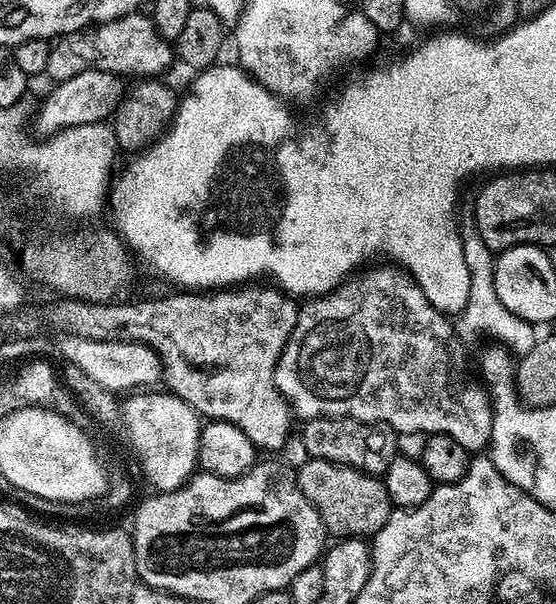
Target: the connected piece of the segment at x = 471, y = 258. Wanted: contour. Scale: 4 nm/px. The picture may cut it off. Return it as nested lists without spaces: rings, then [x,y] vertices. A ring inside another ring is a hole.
[[[465,201],[458,210],[457,222],[459,234],[462,240],[462,252],[465,257],[466,268],[470,272],[470,294],[467,296],[466,308],[458,316],[456,326],[468,334],[486,332],[496,336],[497,341],[507,344],[508,348],[515,355],[522,356],[534,348],[538,341],[535,325],[514,316],[509,309],[506,309],[494,290],[493,268],[495,266],[495,253],[489,248],[478,231],[476,218],[476,207],[473,201]]]

